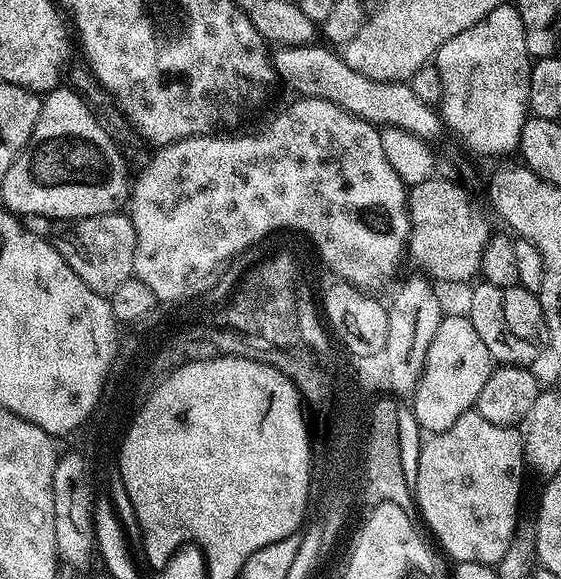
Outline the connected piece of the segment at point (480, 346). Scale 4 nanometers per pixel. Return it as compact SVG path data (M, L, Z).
M442 316L435 336L431 339L431 347L427 347L421 378L411 393L411 410L418 421L418 427L429 435L447 431L447 427L452 427L459 415L470 412L476 406L479 391L483 391L494 368L491 351L487 351L479 331L475 331L468 316Z

